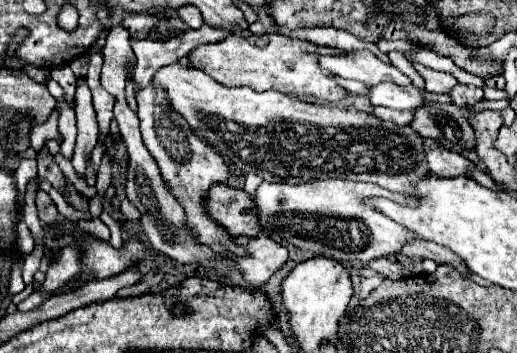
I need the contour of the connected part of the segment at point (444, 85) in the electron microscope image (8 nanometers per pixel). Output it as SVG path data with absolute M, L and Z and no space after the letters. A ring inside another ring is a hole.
M414 63L414 69L424 79L424 89L430 91L430 93L448 93L456 85L454 75L450 75L450 73L434 71L434 69L418 65L418 63Z

